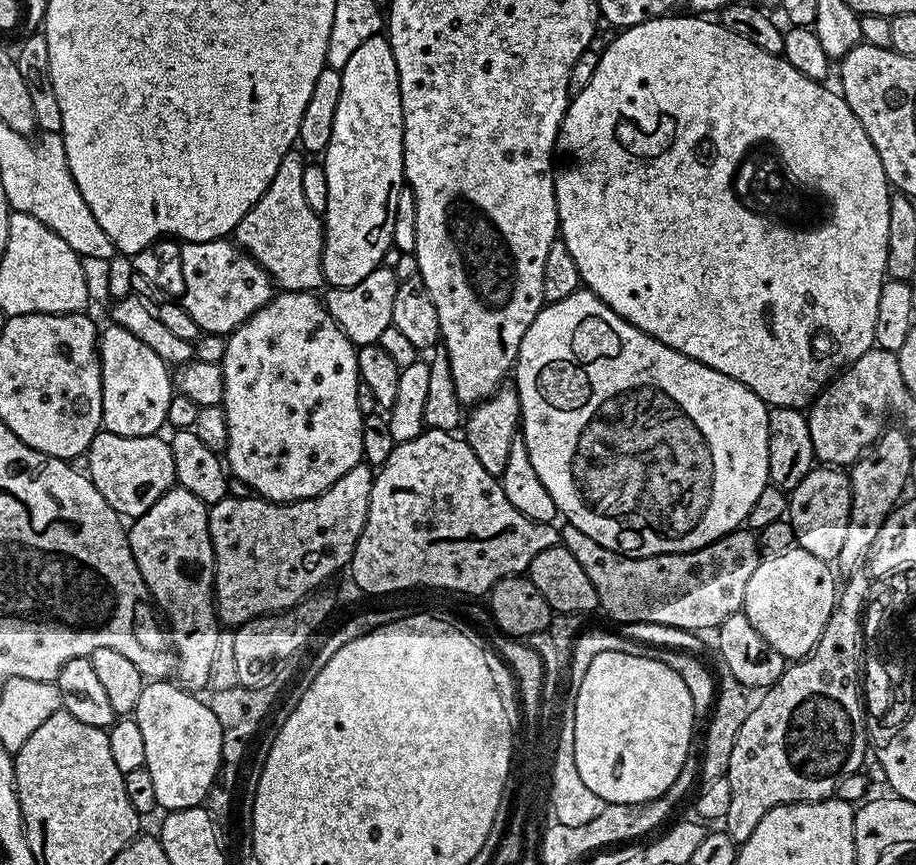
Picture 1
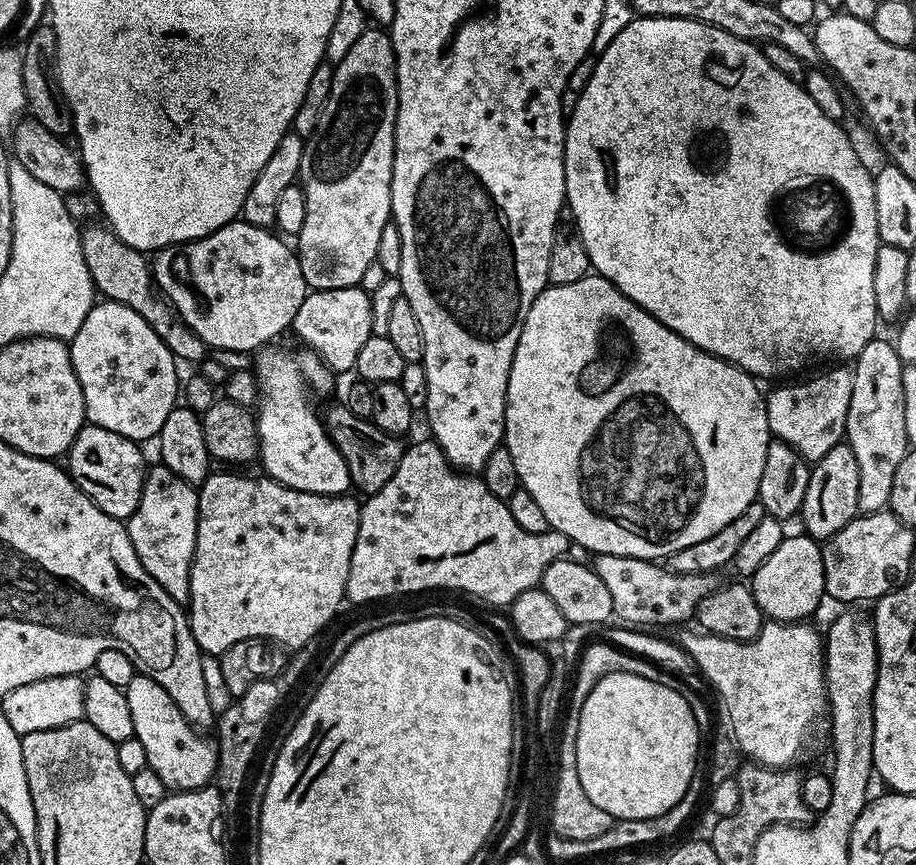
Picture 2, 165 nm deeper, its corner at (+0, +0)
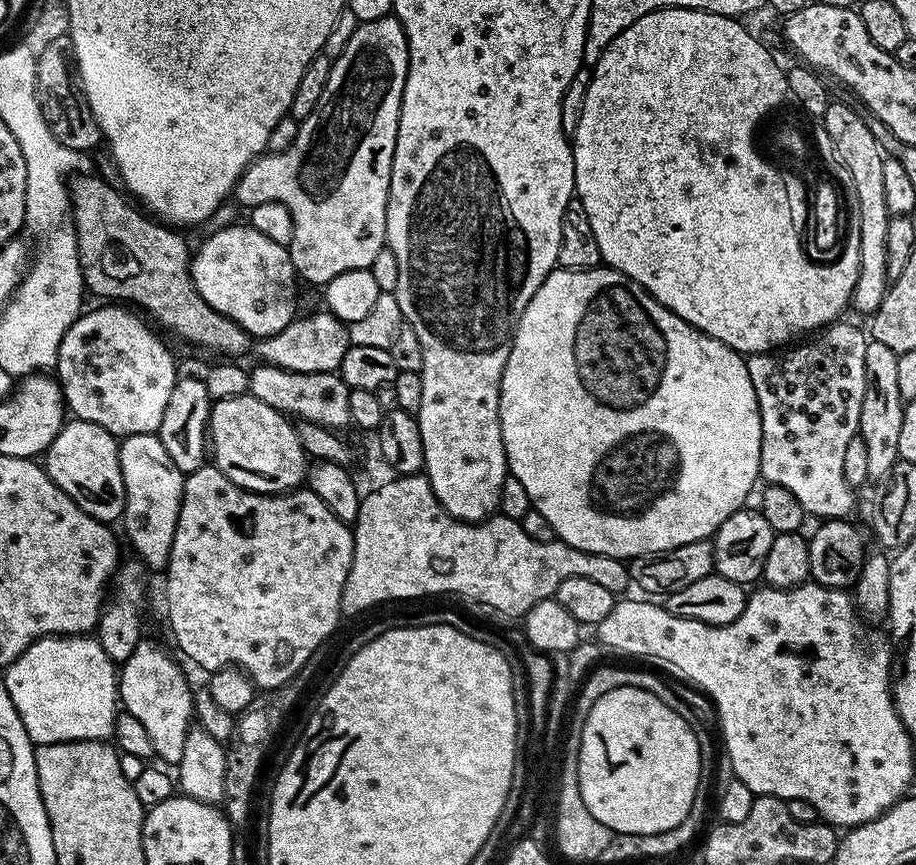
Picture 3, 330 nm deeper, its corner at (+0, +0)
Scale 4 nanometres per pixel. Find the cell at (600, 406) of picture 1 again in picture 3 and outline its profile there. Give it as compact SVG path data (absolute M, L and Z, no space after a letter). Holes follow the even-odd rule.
M607 266L577 272L565 268L553 270L534 298L530 298L516 324L502 374L500 433L510 475L522 482L526 494L530 494L532 507L539 510L550 526L554 526L557 537L578 550L616 556L625 562L631 561L633 556L669 552L678 546L686 546L686 542L715 536L730 514L741 511L747 505L744 503L752 487L756 480L758 484L761 479L762 418L745 357L718 342L718 338L710 338L702 330L678 318L678 314L662 306L662 302L655 300L638 282Z

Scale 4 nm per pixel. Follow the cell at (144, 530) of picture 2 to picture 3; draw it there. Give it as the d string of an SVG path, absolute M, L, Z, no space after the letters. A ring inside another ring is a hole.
M134 434L119 441L122 482L126 486L126 502L122 525L137 557L149 569L167 569L170 546L174 542L174 530L178 526L178 514L184 497L185 473L174 466L166 446L162 446L159 435Z

